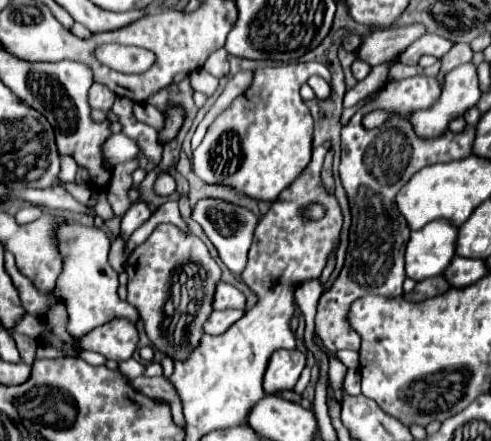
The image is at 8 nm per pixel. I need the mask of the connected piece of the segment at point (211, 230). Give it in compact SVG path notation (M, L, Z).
M200 199L192 209L192 219L202 225L204 233L208 235L212 245L218 249L222 263L234 275L240 275L244 265L246 265L246 255L248 255L248 249L254 241L254 233L256 233L260 219L250 209L238 207L236 203L230 203L224 199Z

